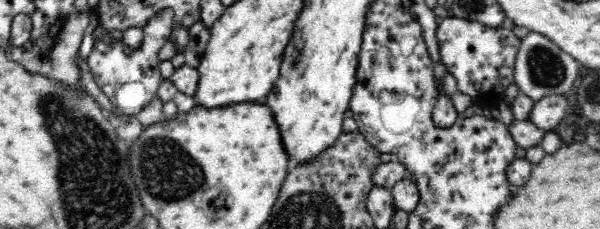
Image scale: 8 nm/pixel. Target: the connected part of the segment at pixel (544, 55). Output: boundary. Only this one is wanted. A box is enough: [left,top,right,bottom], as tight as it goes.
[514,32,580,101]

